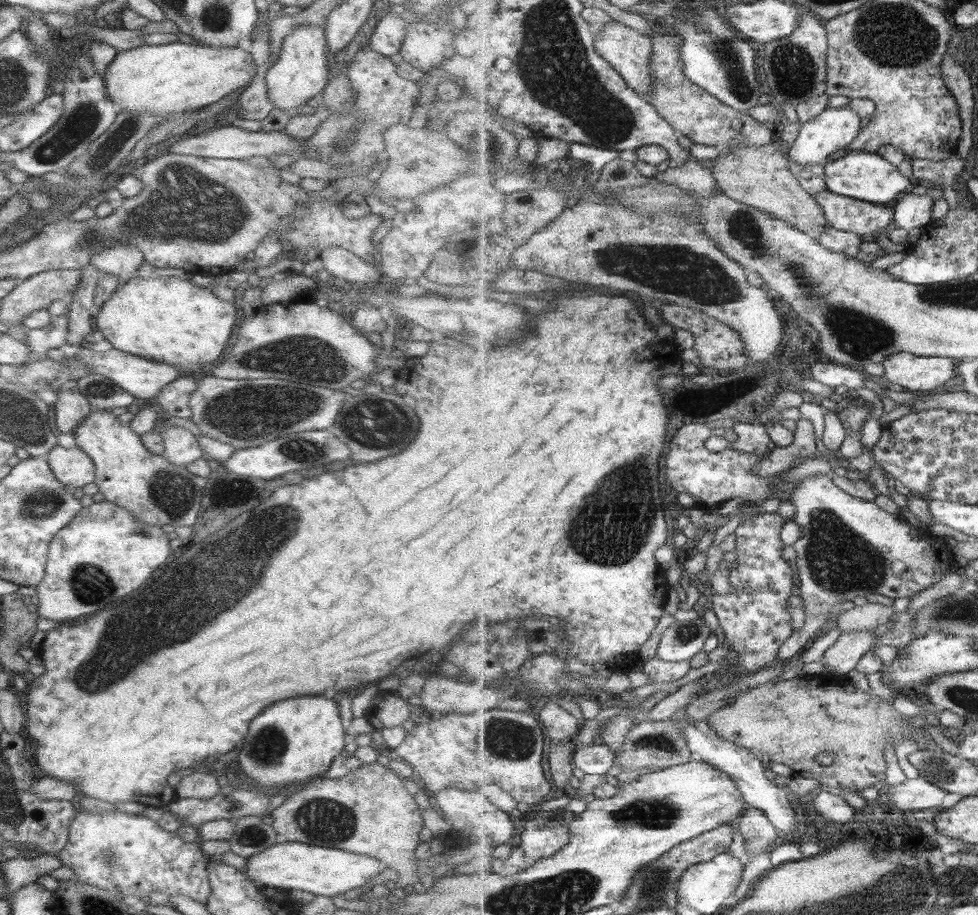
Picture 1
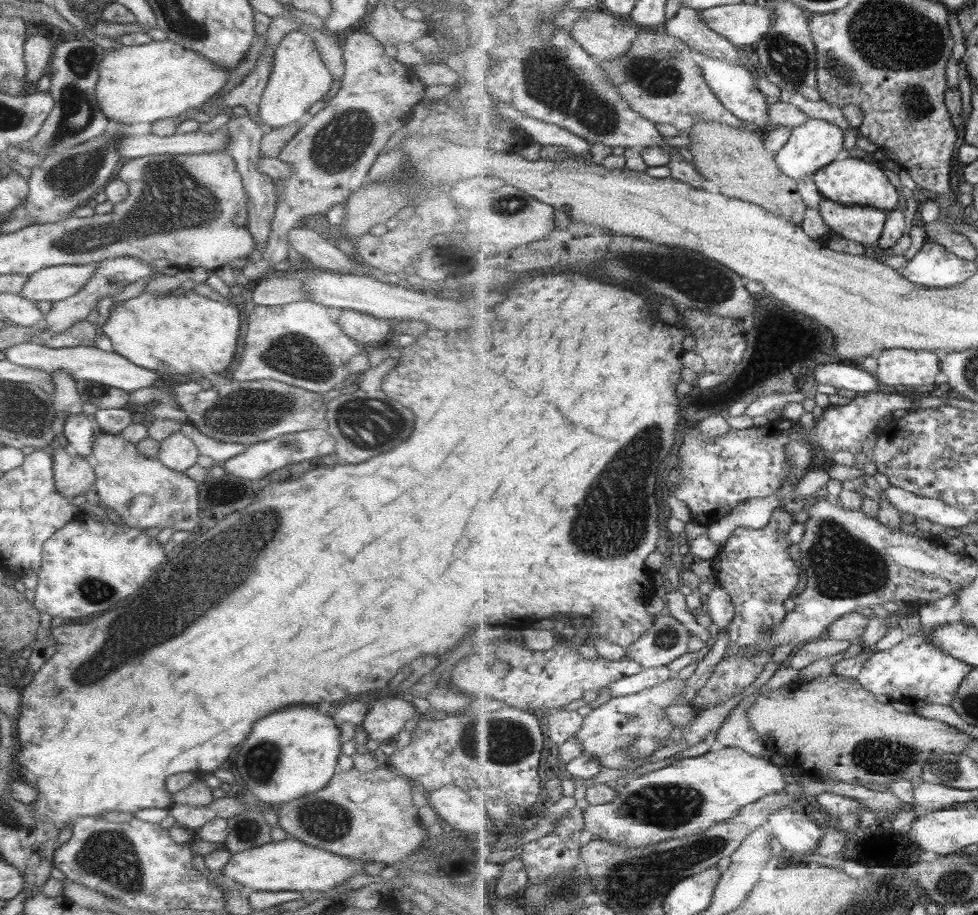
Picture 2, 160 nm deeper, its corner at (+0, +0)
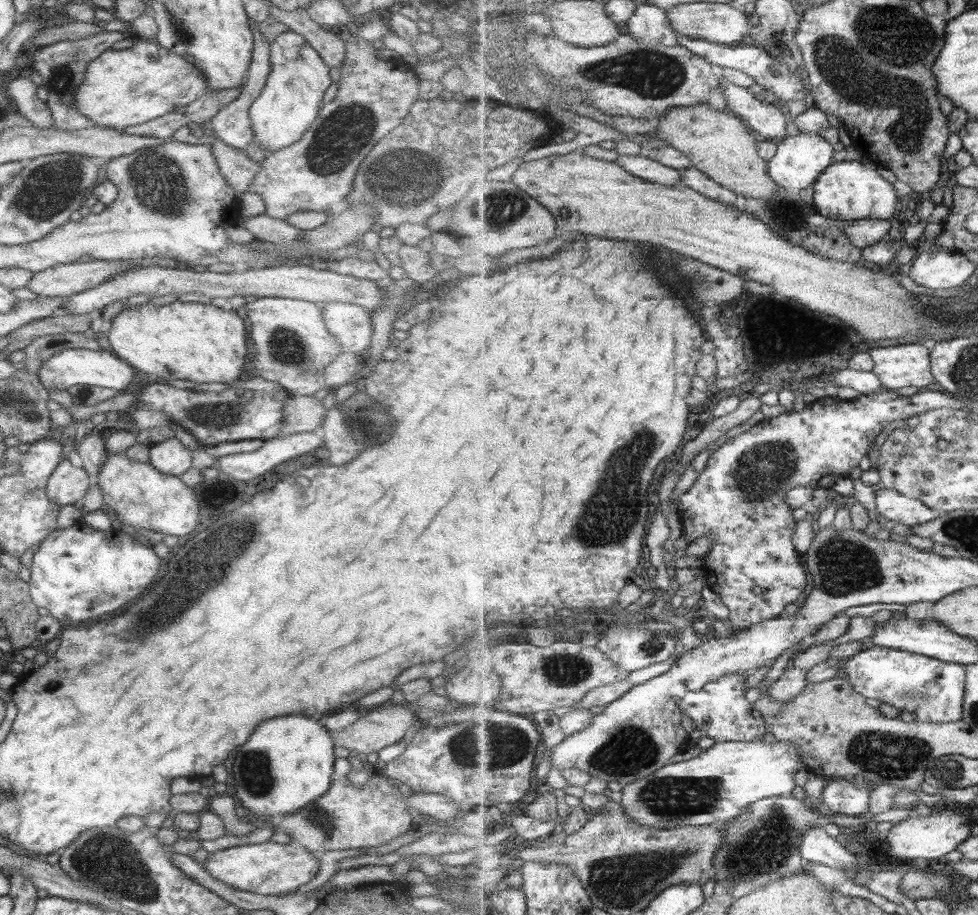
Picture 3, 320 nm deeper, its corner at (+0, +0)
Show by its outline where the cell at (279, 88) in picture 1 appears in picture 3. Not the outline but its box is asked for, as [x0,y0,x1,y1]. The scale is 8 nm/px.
[248,30,331,154]

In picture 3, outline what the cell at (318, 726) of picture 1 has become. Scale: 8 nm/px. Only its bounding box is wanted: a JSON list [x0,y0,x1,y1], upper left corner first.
[231,716,333,821]

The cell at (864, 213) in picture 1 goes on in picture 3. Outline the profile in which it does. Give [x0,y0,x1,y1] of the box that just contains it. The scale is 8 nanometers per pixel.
[841,218,894,248]

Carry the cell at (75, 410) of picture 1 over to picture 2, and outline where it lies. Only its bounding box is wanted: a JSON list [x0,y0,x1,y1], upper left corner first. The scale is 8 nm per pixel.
[63,413,101,458]

